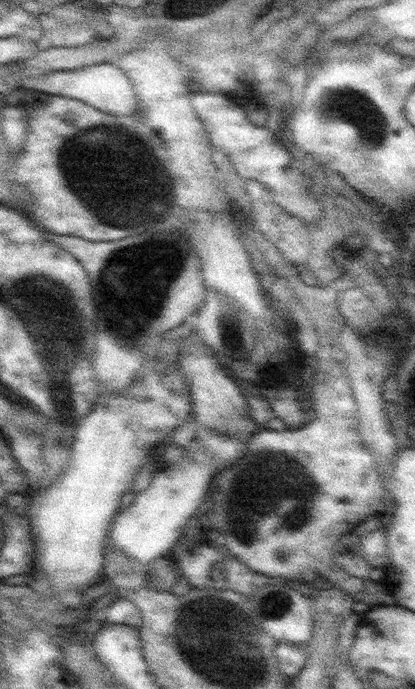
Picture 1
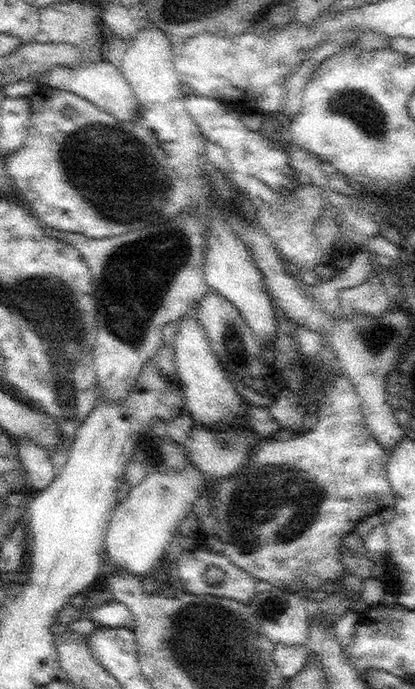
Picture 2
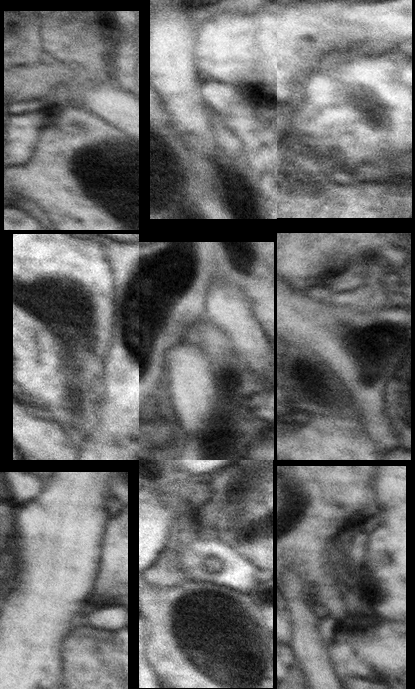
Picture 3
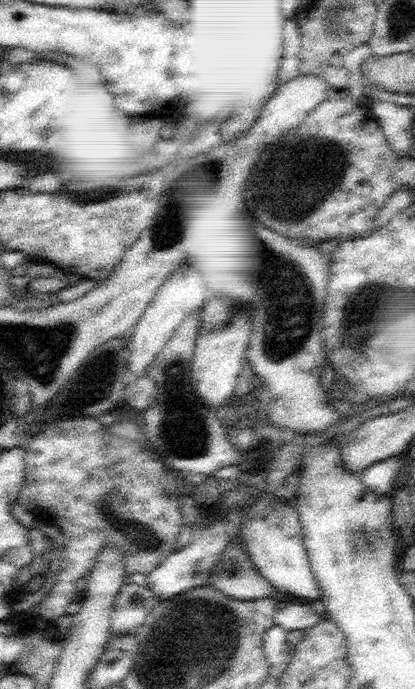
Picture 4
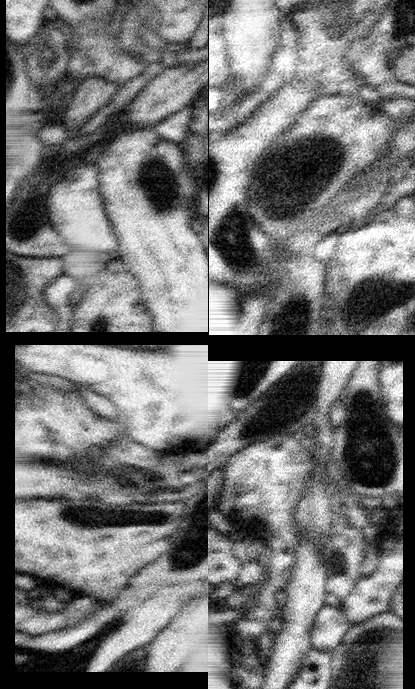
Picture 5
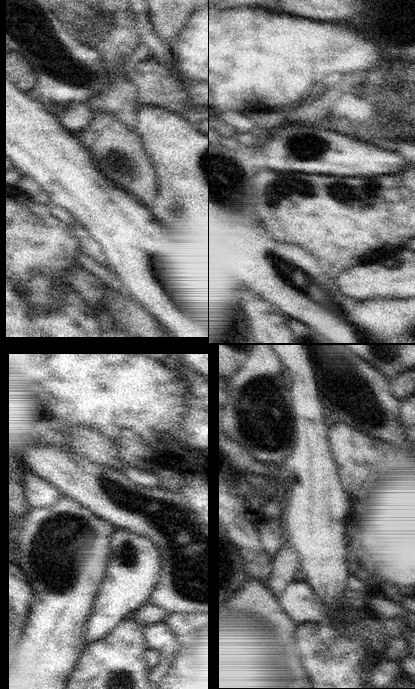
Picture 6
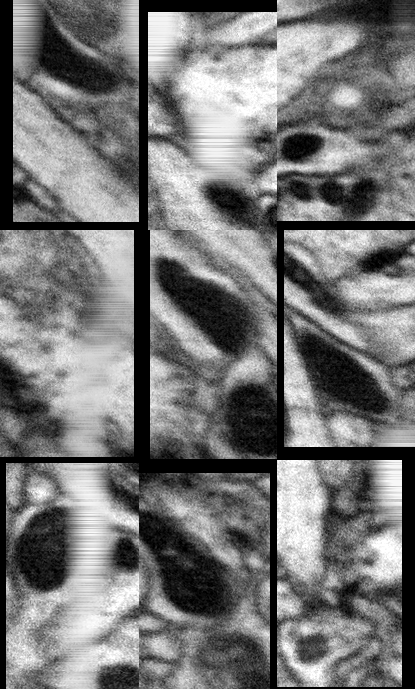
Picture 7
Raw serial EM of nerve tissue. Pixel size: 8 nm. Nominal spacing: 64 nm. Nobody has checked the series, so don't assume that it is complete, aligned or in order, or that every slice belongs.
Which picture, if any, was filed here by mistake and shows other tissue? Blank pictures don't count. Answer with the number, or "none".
none

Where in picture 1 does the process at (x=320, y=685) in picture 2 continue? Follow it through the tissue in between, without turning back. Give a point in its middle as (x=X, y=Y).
(x=334, y=606)

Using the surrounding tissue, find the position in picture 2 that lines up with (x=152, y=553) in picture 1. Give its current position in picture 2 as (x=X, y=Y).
(x=146, y=553)

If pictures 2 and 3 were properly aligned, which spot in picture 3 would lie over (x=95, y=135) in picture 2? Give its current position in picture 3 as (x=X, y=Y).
(x=106, y=148)

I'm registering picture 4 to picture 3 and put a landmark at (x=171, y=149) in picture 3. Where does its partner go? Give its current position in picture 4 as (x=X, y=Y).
(x=261, y=157)

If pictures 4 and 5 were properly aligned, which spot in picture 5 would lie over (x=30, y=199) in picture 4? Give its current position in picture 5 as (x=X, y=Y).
(x=43, y=512)

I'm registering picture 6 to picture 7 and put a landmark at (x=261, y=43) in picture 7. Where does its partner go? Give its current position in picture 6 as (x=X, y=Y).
(x=261, y=9)

